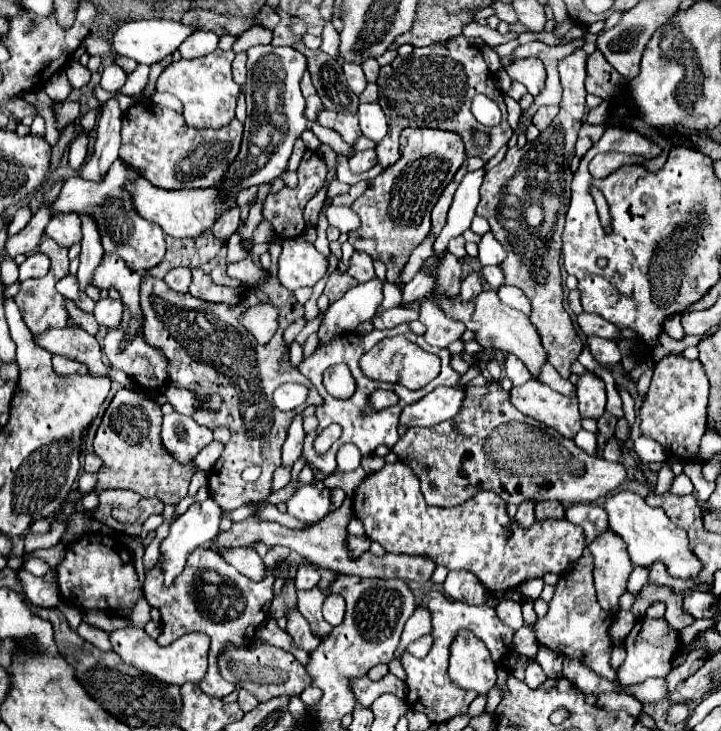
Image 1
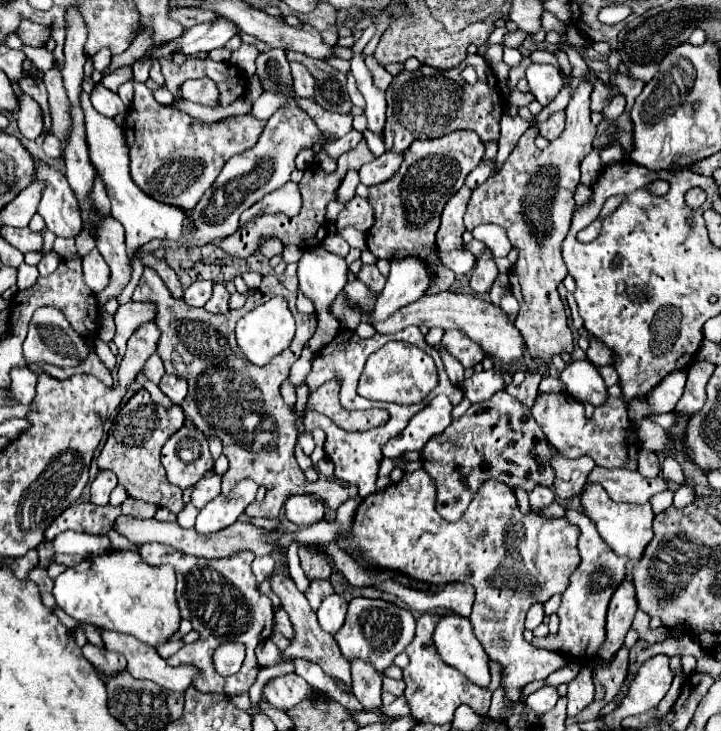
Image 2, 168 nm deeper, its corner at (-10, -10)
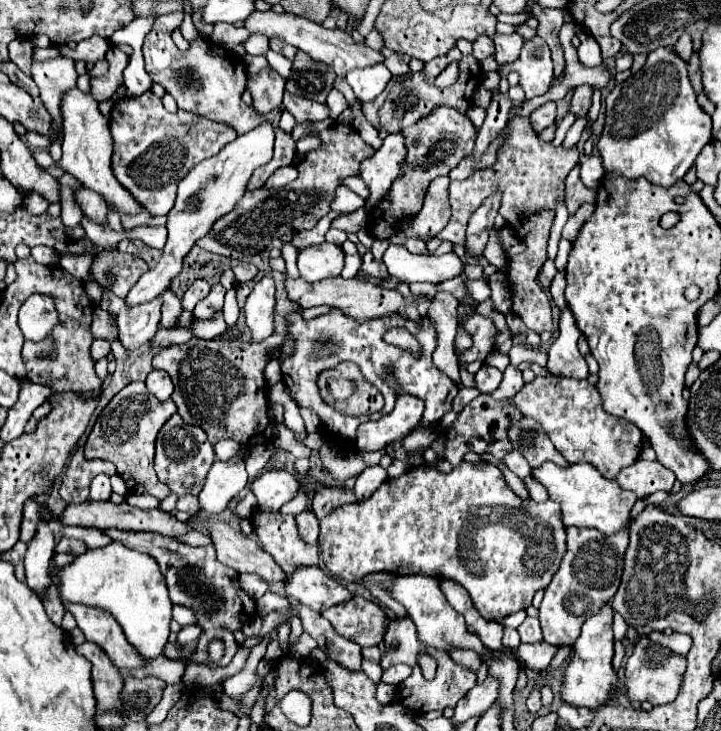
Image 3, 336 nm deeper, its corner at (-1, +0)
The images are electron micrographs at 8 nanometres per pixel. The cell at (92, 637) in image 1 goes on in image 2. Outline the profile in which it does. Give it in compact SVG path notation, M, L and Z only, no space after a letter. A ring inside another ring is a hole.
M86 644L82 648L82 652L92 662L92 666L98 672L102 672L104 676L114 676L114 674L126 670L126 658L124 656L118 656L114 652L106 652L104 648L98 648L92 644Z

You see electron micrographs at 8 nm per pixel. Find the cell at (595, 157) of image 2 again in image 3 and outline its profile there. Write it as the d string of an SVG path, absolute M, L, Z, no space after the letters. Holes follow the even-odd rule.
M577 164L577 166L569 172L569 174L573 174L573 176L567 176L567 180L565 180L565 192L567 192L565 204L567 204L567 208L569 208L571 214L573 214L581 204L585 204L585 202L595 202L595 190L585 188L585 184L581 182L581 178L575 174L575 172L579 172L579 168L581 168L581 164Z

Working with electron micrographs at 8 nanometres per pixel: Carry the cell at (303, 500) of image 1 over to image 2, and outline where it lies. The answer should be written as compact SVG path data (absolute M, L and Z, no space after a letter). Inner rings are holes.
M290 494L284 502L284 518L296 526L310 526L324 516L324 504L310 494Z

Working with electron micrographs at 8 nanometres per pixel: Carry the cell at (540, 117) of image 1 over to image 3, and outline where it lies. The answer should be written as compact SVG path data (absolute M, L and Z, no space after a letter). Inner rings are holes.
M547 102L547 104L539 106L529 118L531 118L531 126L535 132L555 124L555 102Z

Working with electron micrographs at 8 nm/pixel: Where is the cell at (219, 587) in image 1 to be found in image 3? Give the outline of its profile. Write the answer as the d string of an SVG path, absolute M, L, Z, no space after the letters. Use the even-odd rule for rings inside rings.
M107 530L107 534L113 540L119 540L121 544L125 544L127 548L145 552L149 556L153 556L163 572L163 576L167 578L167 588L169 588L169 598L173 604L191 608L193 614L197 616L197 626L201 626L201 636L197 640L197 650L191 654L191 658L183 658L181 646L179 644L171 644L167 642L163 654L169 660L181 660L183 664L207 664L207 666L227 666L231 662L231 658L237 654L237 650L241 648L241 644L235 640L233 632L241 630L245 622L249 622L251 618L255 618L257 614L257 606L255 600L249 598L249 594L245 594L245 590L241 590L239 586L239 574L237 570L217 562L215 556L215 546L189 546L185 542L179 542L175 538L163 536L163 534L153 534L153 532L131 532L131 530ZM219 636L221 640L225 640L225 656L219 662L211 662L207 658L207 642L211 638Z

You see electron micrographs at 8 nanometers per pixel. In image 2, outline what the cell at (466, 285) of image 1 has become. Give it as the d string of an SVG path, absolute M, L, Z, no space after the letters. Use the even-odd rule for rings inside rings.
M484 248L480 256L476 256L476 264L474 264L474 272L470 278L470 288L478 294L484 294L492 288L494 280L498 278L498 268L494 262L494 254L490 252L490 248Z

